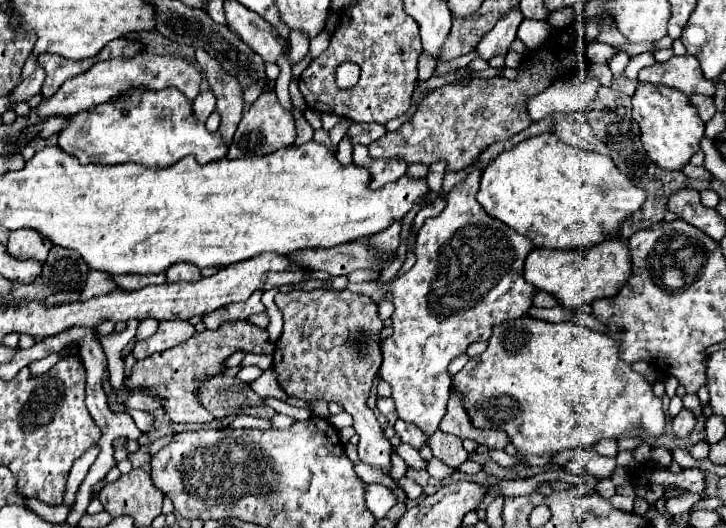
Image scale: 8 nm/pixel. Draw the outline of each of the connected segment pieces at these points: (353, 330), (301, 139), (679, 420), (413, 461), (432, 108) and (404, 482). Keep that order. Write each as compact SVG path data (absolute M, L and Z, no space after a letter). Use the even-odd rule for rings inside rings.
M294 288L292 292L278 292L274 298L276 306L280 308L284 316L284 332L276 342L276 352L274 352L274 370L278 374L280 386L284 392L292 398L302 398L302 400L316 400L322 398L326 402L336 402L348 412L354 420L354 430L360 436L358 442L358 456L362 462L380 466L388 470L390 466L390 452L392 446L384 438L380 424L376 422L374 412L366 406L366 400L370 396L372 382L380 370L380 332L384 328L382 320L378 318L378 306L362 294L354 294L348 290L312 290L304 292Z
M292 104L292 116L294 116L294 120L296 120L296 124L298 124L298 138L296 138L296 146L300 146L300 144L306 144L308 140L312 140L312 136L314 136L314 130L310 128L310 124L306 122L306 118L304 118L304 112L300 110L300 108L296 108L294 104Z
M684 408L684 410L672 420L672 432L674 432L676 438L686 438L686 436L694 430L694 424L696 424L694 414Z
M400 444L396 453L406 462L409 468L416 470L425 469L427 467L427 462L423 460L419 454L419 451L412 448L409 444Z
M578 20L564 30L556 30L556 34L544 46L540 46L540 50L534 50L530 56L526 56L518 68L520 76L516 80L494 76L488 80L464 80L432 90L430 96L422 100L410 122L396 131L386 132L380 140L368 146L372 158L388 160L398 156L408 164L432 164L446 160L448 170L468 168L490 144L512 138L534 122L526 110L530 98L544 92L558 78L584 74L588 70L590 62L584 54L584 44L586 30L584 22Z
M405 476L397 480L397 485L403 489L407 498L411 500L418 498L423 493L420 485Z

